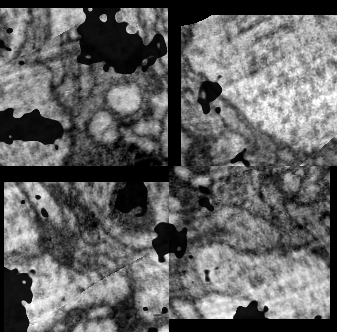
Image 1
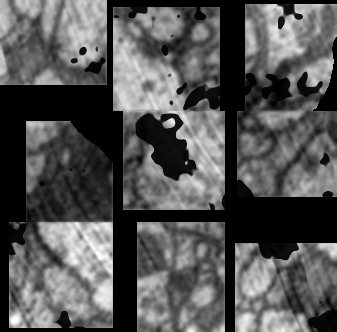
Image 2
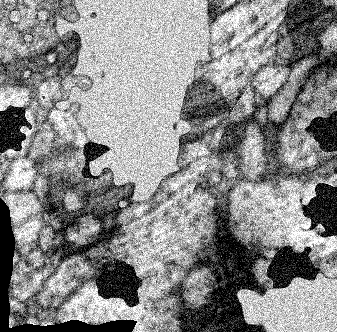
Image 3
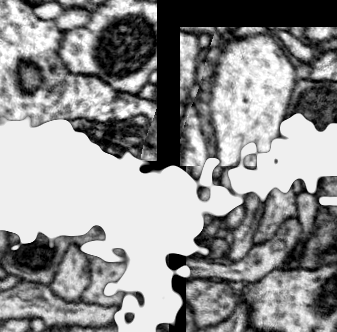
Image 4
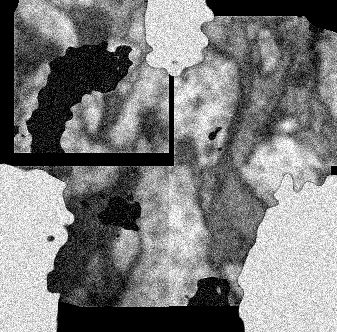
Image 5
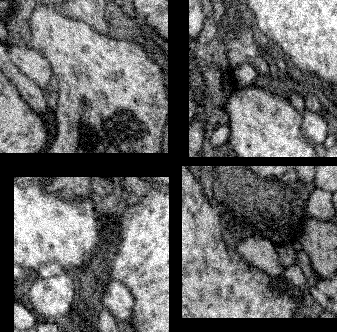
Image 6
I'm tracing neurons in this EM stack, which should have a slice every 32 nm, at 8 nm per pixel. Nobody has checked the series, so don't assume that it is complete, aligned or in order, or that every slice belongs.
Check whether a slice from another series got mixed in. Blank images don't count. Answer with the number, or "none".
4

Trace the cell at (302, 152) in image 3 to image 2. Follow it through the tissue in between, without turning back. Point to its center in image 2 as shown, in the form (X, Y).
(85, 30)

